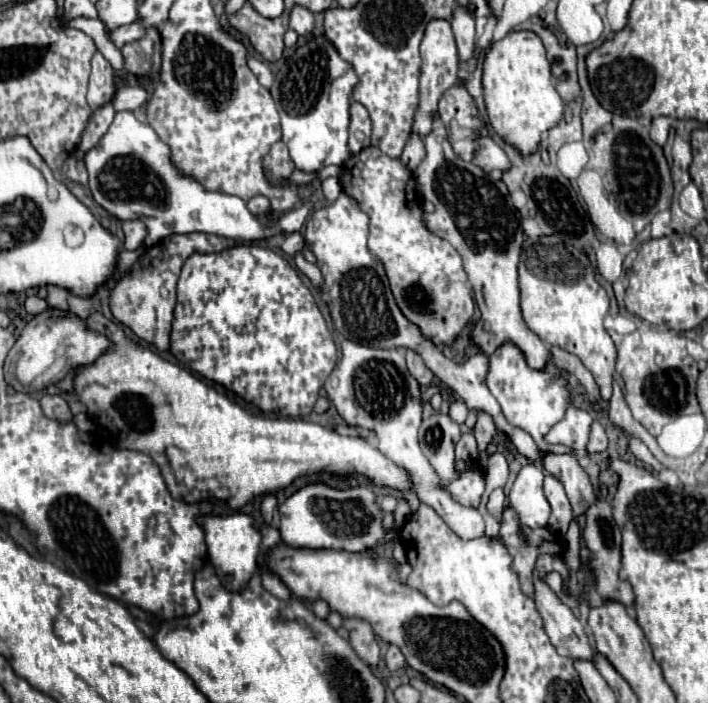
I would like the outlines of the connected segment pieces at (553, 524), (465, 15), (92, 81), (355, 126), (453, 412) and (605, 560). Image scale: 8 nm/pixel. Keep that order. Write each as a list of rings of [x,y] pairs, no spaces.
[[[545,473],[545,481],[543,481],[543,489],[545,489],[545,497],[551,505],[551,519],[549,519],[549,529],[557,535],[565,535],[567,533],[567,527],[571,523],[571,505],[569,505],[569,499],[565,495],[565,489],[563,489],[563,483]]]
[[[457,7],[453,13],[453,21],[451,21],[453,33],[455,33],[455,41],[457,41],[457,53],[459,53],[459,61],[469,61],[475,49],[475,21],[473,15],[469,15],[469,11],[465,11],[465,7]]]
[[[97,50],[91,60],[91,74],[89,78],[89,93],[87,101],[89,107],[95,111],[105,103],[111,103],[115,97],[115,73],[109,61]]]
[[[353,101],[349,107],[349,151],[359,153],[361,149],[369,147],[371,137],[371,119],[367,109]]]
[[[459,399],[459,401],[455,401],[451,407],[449,407],[449,417],[455,421],[455,423],[463,423],[465,421],[465,417],[467,417],[467,407],[465,407],[465,403]]]
[[[595,501],[585,511],[583,539],[585,539],[587,547],[589,547],[589,551],[593,551],[591,567],[595,569],[595,575],[597,575],[597,593],[601,595],[601,599],[617,601],[617,603],[621,603],[625,607],[631,607],[635,603],[633,589],[631,589],[631,585],[627,581],[619,579],[619,569],[621,569],[621,529],[613,521],[611,505],[607,501]]]

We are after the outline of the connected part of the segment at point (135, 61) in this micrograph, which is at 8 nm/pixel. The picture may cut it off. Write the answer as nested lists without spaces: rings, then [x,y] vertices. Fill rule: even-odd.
[[[157,29],[147,31],[137,43],[129,43],[123,49],[125,69],[137,77],[157,77],[161,67],[161,39]]]

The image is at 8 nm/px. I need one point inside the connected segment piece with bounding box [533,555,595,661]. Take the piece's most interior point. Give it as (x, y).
(568, 636)

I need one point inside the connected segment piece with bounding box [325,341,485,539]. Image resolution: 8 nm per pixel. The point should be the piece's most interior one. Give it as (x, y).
(367, 383)

